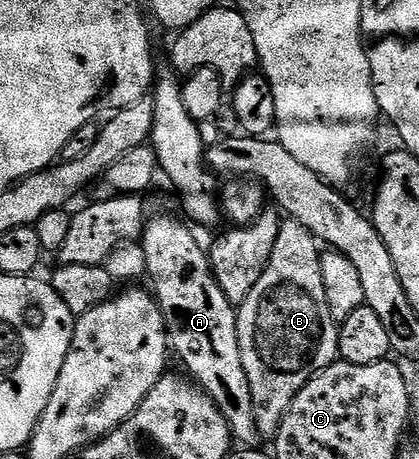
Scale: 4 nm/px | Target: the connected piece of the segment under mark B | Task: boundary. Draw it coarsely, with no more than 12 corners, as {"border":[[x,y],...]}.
{"border":[[286,219],[237,308],[253,424],[338,363],[319,241]]}

